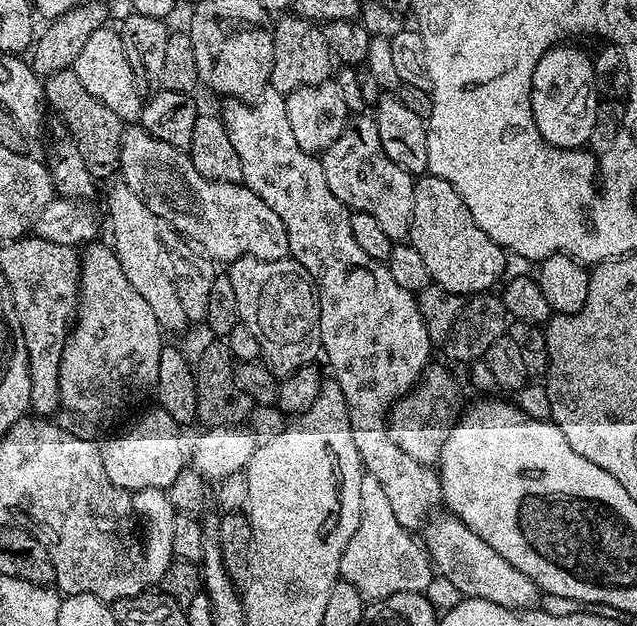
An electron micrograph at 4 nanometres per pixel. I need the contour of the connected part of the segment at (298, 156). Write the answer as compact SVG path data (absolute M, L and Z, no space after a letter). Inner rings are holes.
M267 89L253 101L223 103L226 104L220 110L220 118L228 129L228 137L232 137L232 146L240 156L242 183L252 189L252 193L256 193L256 197L260 197L260 201L264 201L264 205L268 205L268 209L272 209L272 213L280 217L280 221L284 221L290 246L289 258L296 260L307 271L318 292L322 355L330 362L329 374L342 390L352 437L362 458L365 474L380 481L384 494L392 504L392 513L396 513L396 521L400 521L400 525L407 529L421 528L439 510L442 503L442 486L438 473L433 466L404 454L396 441L392 441L388 426L391 407L403 395L409 395L422 378L423 371L432 362L432 344L428 329L424 329L424 317L420 317L415 292L400 289L385 263L368 257L368 253L364 253L364 249L356 245L350 224L351 212L338 200L336 193L328 189L321 158L300 149L292 128L288 126L285 95Z

